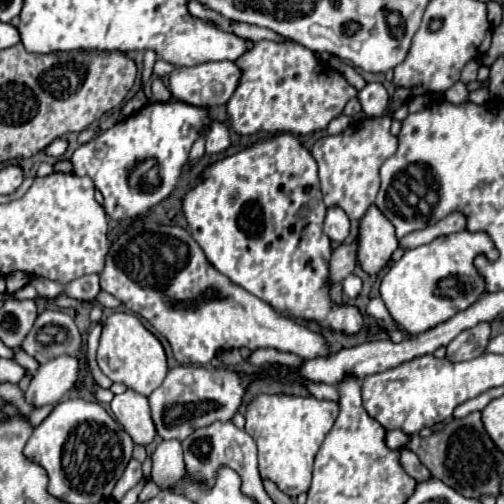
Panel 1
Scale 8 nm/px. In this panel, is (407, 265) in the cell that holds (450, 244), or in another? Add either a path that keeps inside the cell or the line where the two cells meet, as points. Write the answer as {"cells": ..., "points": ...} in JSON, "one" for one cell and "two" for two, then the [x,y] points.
{"cells":"one","points":[[437,273],[418,279]]}

